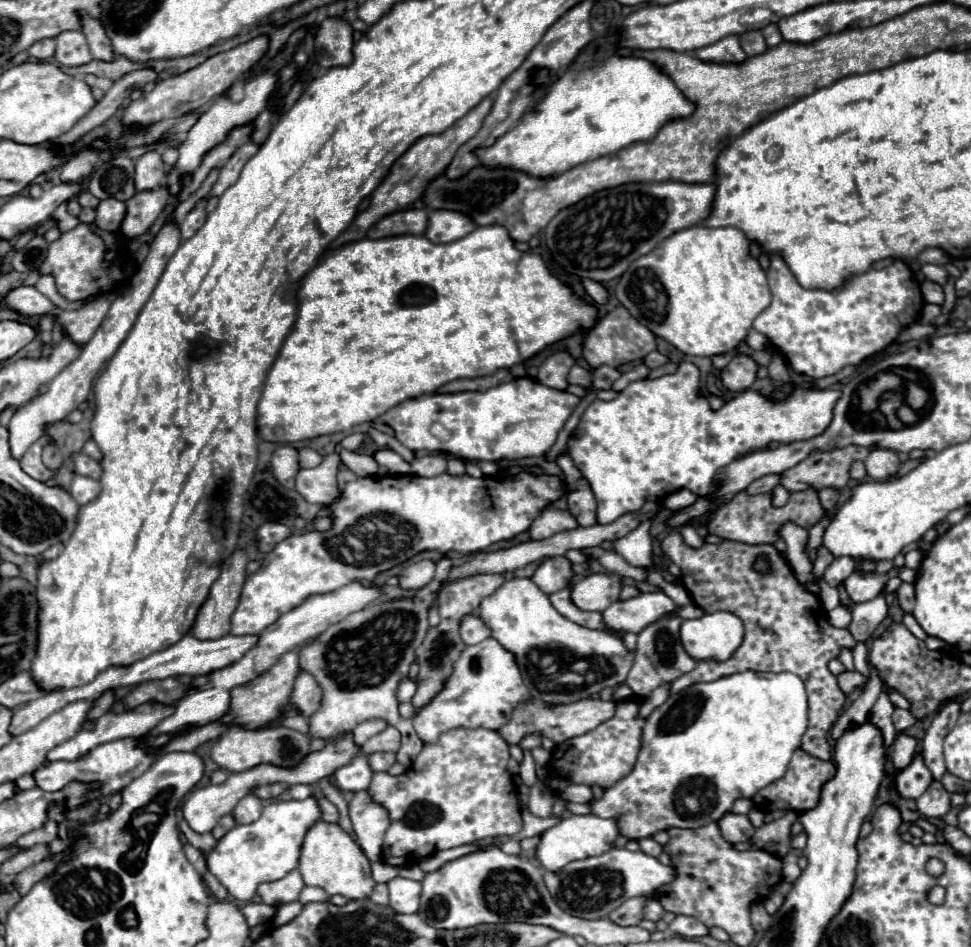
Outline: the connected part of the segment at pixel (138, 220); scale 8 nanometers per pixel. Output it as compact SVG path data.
M157 186L155 190L137 192L131 200L127 200L127 212L119 226L119 234L125 238L137 238L149 232L157 216L165 210L165 206L171 202L171 194L167 186Z

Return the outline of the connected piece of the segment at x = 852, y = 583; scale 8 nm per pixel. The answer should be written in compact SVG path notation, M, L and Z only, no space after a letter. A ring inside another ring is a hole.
M893 568L893 570L885 572L885 574L853 572L853 574L843 582L843 586L845 586L845 590L847 590L847 594L849 594L849 598L851 598L853 604L869 602L869 600L873 600L873 598L877 598L877 596L883 594L885 584L887 584L891 578L899 576L899 570L901 570L901 568Z

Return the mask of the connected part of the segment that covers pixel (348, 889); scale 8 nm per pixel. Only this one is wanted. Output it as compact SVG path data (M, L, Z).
M323 820L313 824L305 834L299 858L299 872L303 876L305 886L317 886L323 888L327 894L341 894L349 900L367 898L375 886L371 878L369 860L359 848L359 844L339 824Z

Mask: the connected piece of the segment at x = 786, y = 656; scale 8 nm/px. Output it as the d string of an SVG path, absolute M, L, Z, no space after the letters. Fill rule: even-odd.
M669 532L661 546L665 556L681 568L681 584L687 588L691 600L699 608L703 608L707 614L721 610L731 612L743 620L747 630L743 644L727 662L697 662L689 674L669 684L669 692L675 694L691 684L713 682L747 670L793 672L805 682L809 694L809 728L803 734L801 748L819 760L831 760L833 748L829 744L829 730L845 704L845 694L837 686L837 678L829 672L827 664L831 658L839 658L843 648L855 648L857 642L849 630L839 630L829 624L819 596L795 580L787 560L779 556L773 544L749 546L723 540L721 544L703 544L701 548L691 548L683 542L679 532ZM757 558L765 558L769 562L769 572L755 570Z

